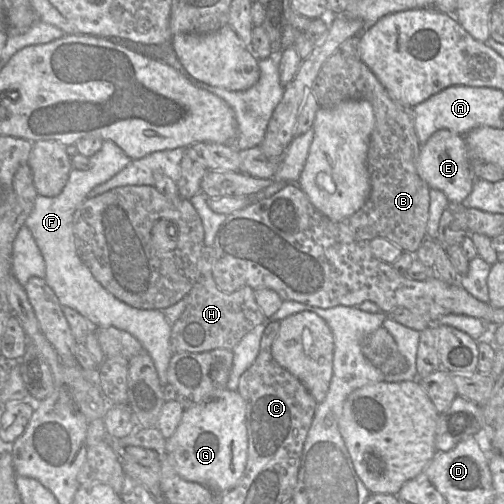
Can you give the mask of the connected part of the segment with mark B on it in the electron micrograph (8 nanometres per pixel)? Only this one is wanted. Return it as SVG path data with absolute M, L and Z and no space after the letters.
M359 36L348 38L324 62L311 92L320 107L364 99L372 104L374 110L375 126L367 152L371 192L366 203L357 212L339 222L341 230L350 233L357 240L371 241L382 237L395 243L403 251L416 252L427 232L430 187L417 172L421 144L415 130L413 107L396 102L361 60Z

